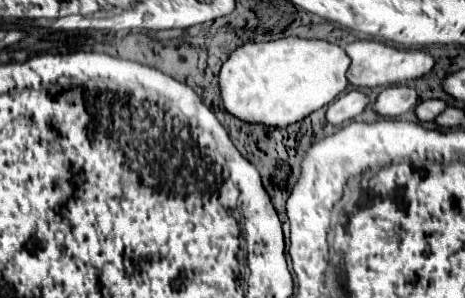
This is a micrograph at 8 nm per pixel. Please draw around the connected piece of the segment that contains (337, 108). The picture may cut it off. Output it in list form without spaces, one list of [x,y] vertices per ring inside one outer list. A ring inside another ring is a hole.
[[[352,90],[344,96],[340,96],[338,100],[334,100],[328,110],[326,110],[326,122],[332,124],[332,126],[340,126],[352,118],[356,118],[358,114],[362,114],[362,110],[366,108],[368,104],[368,98],[358,92],[358,90]]]

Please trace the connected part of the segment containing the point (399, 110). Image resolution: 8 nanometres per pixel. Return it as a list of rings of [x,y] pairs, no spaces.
[[[390,86],[378,94],[372,110],[380,118],[398,118],[398,116],[406,114],[414,104],[416,104],[416,90],[414,88]]]

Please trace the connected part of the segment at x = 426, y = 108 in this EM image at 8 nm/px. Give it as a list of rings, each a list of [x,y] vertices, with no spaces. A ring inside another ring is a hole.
[[[426,100],[426,102],[420,102],[412,108],[414,116],[420,120],[420,122],[432,122],[438,112],[442,112],[446,108],[446,104],[442,100]]]

